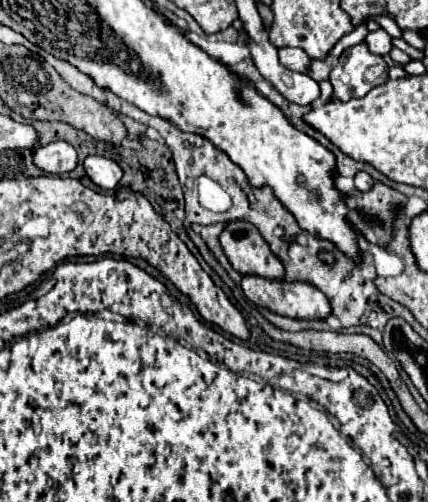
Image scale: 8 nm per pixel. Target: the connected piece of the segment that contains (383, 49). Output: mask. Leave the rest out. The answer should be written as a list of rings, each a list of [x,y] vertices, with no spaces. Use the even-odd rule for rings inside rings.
[[[376,29],[368,33],[366,43],[368,43],[368,49],[376,55],[388,55],[392,49],[392,37],[384,29]]]

